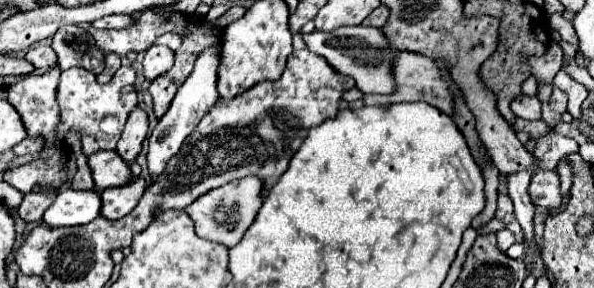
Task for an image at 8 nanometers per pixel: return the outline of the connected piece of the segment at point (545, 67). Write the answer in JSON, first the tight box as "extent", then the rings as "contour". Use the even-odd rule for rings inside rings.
{"extent":[527,43,563,85],"contour":[[[553,43],[547,53],[543,57],[531,56],[527,59],[527,63],[533,69],[533,77],[537,79],[537,83],[545,83],[545,85],[551,85],[553,83],[553,77],[557,75],[557,71],[561,69],[563,65],[563,53],[561,53],[561,47],[557,43]]]}

